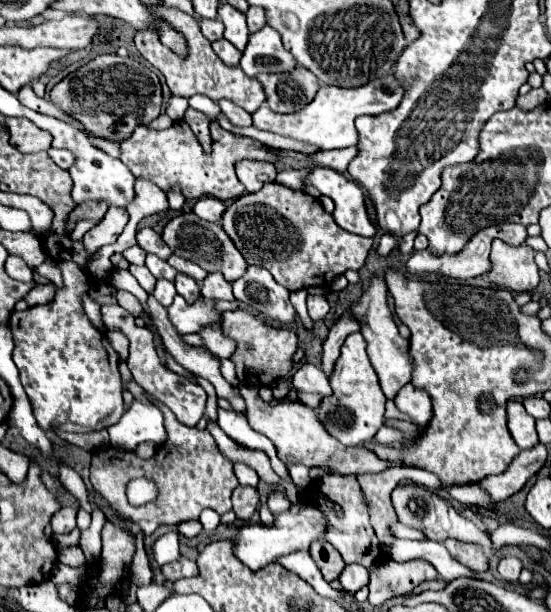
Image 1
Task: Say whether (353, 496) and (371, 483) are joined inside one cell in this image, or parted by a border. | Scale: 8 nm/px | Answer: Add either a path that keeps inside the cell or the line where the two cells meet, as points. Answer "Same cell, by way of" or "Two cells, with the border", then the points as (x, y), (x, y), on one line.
Two cells, with the border (357, 477), (365, 493), (368, 507), (370, 507), (370, 521), (382, 549)

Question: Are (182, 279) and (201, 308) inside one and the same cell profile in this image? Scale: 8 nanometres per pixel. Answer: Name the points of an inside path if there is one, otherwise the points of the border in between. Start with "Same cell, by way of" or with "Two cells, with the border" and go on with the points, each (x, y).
Two cells, with the border (178, 293), (181, 296), (183, 296), (183, 298), (185, 298), (186, 301), (190, 302), (197, 300), (197, 298), (199, 298), (199, 296), (201, 295)

